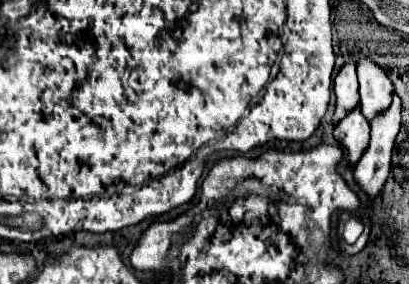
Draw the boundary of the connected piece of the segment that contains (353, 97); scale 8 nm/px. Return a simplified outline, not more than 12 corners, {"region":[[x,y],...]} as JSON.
{"region":[[349,56],[335,76],[337,124],[359,104],[355,56]]}

